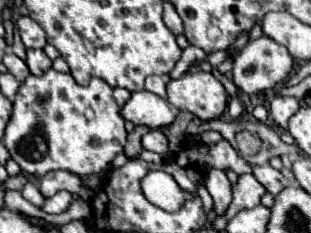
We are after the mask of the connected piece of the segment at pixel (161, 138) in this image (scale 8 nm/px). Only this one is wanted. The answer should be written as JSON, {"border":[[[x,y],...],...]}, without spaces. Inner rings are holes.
{"border":[[[151,130],[143,136],[143,148],[165,154],[167,152],[167,136],[161,130]]]}

